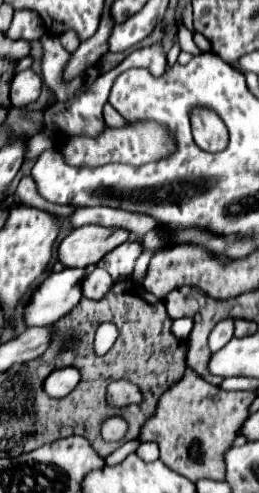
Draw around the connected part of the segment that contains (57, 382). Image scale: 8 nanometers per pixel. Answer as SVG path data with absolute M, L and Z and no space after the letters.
M73 366L59 368L45 380L45 392L53 398L65 398L71 394L73 388L77 388L81 382L81 372Z

